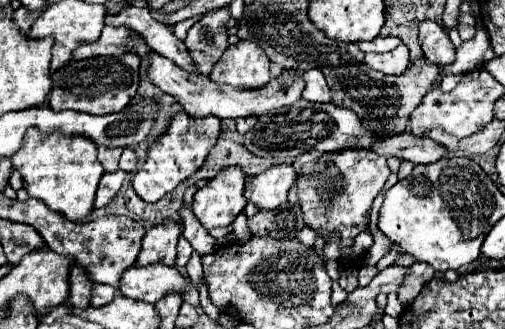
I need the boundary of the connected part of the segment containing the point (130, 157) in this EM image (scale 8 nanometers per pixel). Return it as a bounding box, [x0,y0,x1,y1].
[120,148,136,172]

